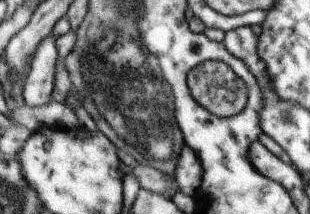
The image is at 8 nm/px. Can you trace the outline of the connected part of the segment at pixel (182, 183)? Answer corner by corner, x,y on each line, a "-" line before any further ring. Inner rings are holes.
186,145
177,157
173,177
181,192
194,197
202,180
202,167
196,153

